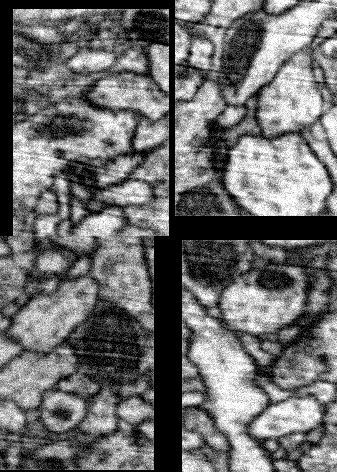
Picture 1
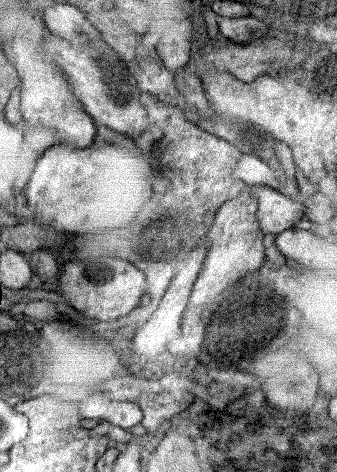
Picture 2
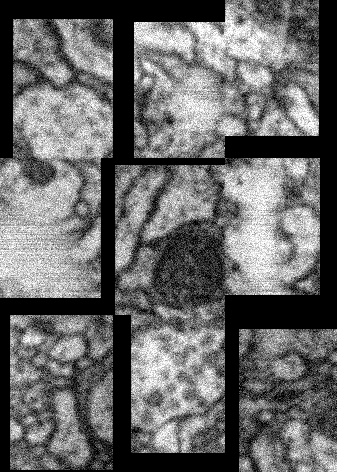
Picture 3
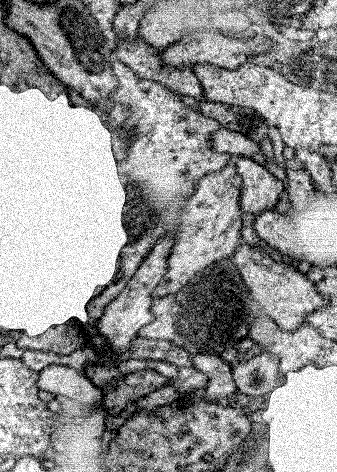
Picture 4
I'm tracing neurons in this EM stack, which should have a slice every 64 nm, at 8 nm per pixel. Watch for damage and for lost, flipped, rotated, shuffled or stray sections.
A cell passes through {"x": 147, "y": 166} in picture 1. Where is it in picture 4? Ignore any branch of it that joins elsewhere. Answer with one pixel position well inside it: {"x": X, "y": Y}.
{"x": 170, "y": 138}

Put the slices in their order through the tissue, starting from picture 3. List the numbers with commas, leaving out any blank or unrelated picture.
3, 2, 4, 1

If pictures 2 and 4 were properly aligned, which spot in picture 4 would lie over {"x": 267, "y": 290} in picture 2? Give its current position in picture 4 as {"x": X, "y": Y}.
{"x": 238, "y": 277}

